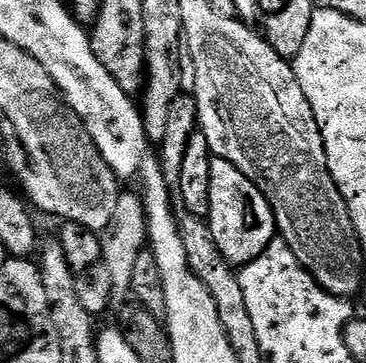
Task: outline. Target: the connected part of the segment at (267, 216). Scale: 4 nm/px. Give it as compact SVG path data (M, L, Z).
M216 158L211 162L211 206L207 223L215 246L219 246L225 261L234 266L244 266L250 264L255 258L259 258L278 235L277 219L273 213L273 207L269 205L268 195L253 181L248 180L234 164Z

